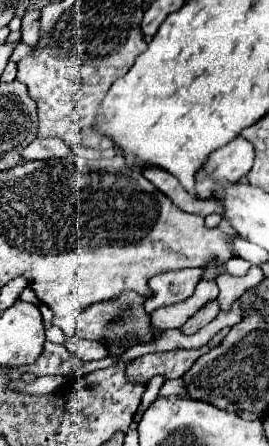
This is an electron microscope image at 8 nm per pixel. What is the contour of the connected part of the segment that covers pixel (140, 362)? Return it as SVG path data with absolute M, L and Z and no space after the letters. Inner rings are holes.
M222 328L206 346L196 348L196 350L170 350L170 352L160 352L160 354L146 354L136 358L134 362L128 364L128 378L132 378L132 382L150 382L154 376L164 376L164 378L180 378L186 370L190 370L190 366L194 364L194 360L198 360L198 356L210 352L210 348L218 346L224 336L230 332L228 328Z

